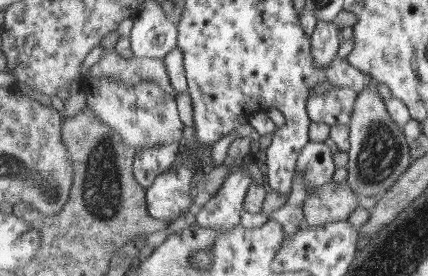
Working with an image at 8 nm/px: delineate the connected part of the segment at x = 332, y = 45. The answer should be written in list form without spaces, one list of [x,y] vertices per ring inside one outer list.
[[[317,21],[312,36],[312,50],[319,69],[327,69],[327,65],[338,61],[340,47],[340,31],[332,21]]]

